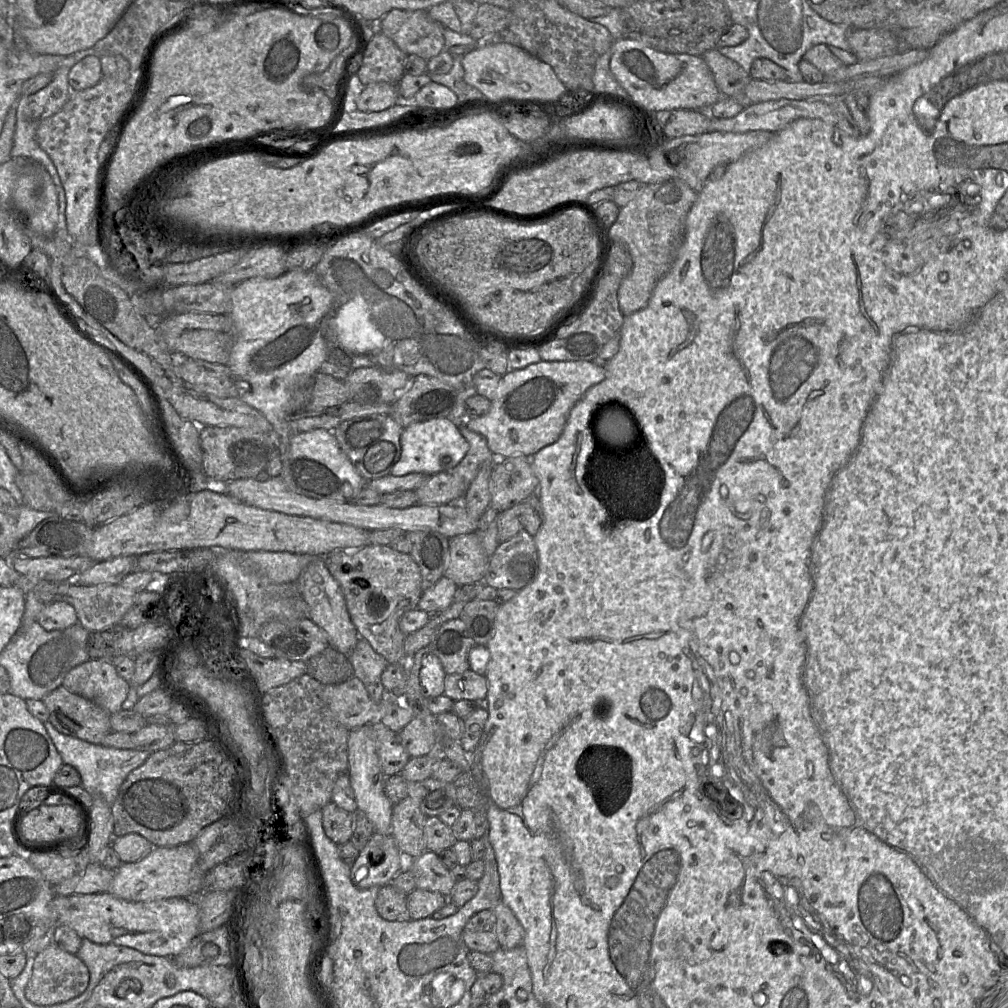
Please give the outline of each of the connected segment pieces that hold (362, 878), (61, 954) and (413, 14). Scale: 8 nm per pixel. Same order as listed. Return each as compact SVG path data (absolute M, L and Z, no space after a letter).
M374 833L351 864L351 880L360 889L383 887L406 866L406 858L391 835Z
M54 943L37 954L32 976L26 986L26 997L38 1006L52 1006L72 1000L85 992L90 981L90 972L84 962Z
M393 9L378 22L378 31L390 38L405 54L415 54L427 61L444 49L444 26L433 20L427 10Z

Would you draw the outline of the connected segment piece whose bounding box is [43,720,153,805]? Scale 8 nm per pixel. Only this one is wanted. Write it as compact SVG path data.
M47 720L43 722L53 744L62 757L63 763L74 767L81 777L81 786L93 797L102 798L109 805L116 800L119 789L130 772L141 766L153 752L135 749L119 749L91 744L78 738L60 733Z

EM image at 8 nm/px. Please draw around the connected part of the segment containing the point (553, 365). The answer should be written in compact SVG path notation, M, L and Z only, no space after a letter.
M541 360L523 369L509 370L501 376L489 411L477 418L466 416L462 419L462 424L466 425L469 430L482 435L496 458L533 457L539 450L558 440L572 407L591 386L600 383L604 378L605 369L592 361Z

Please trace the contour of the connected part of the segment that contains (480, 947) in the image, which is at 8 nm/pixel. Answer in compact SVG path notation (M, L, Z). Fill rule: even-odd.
M482 910L473 915L463 928L462 939L469 951L491 954L500 948L494 912Z

